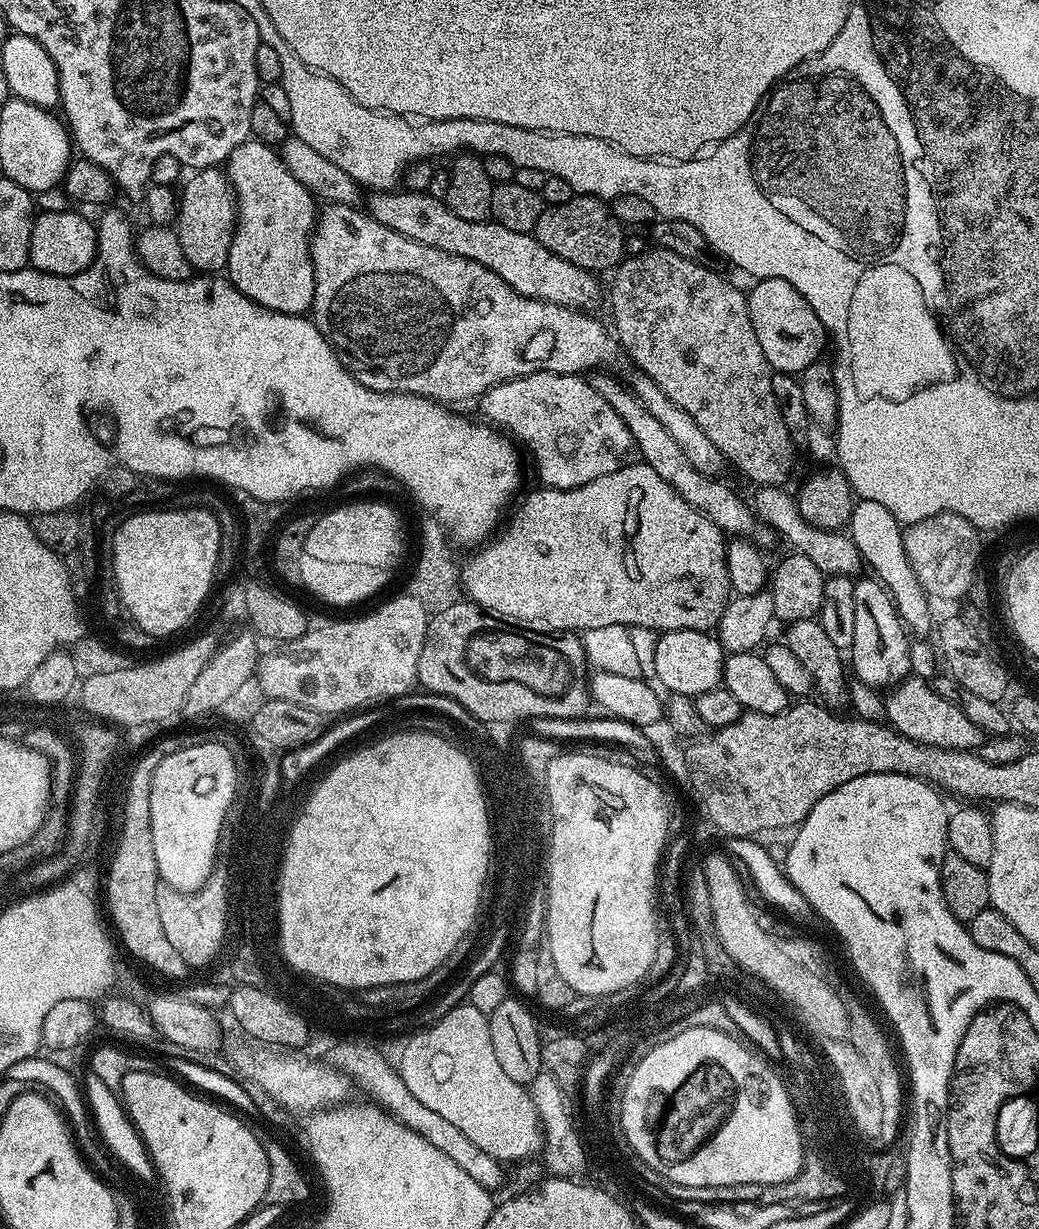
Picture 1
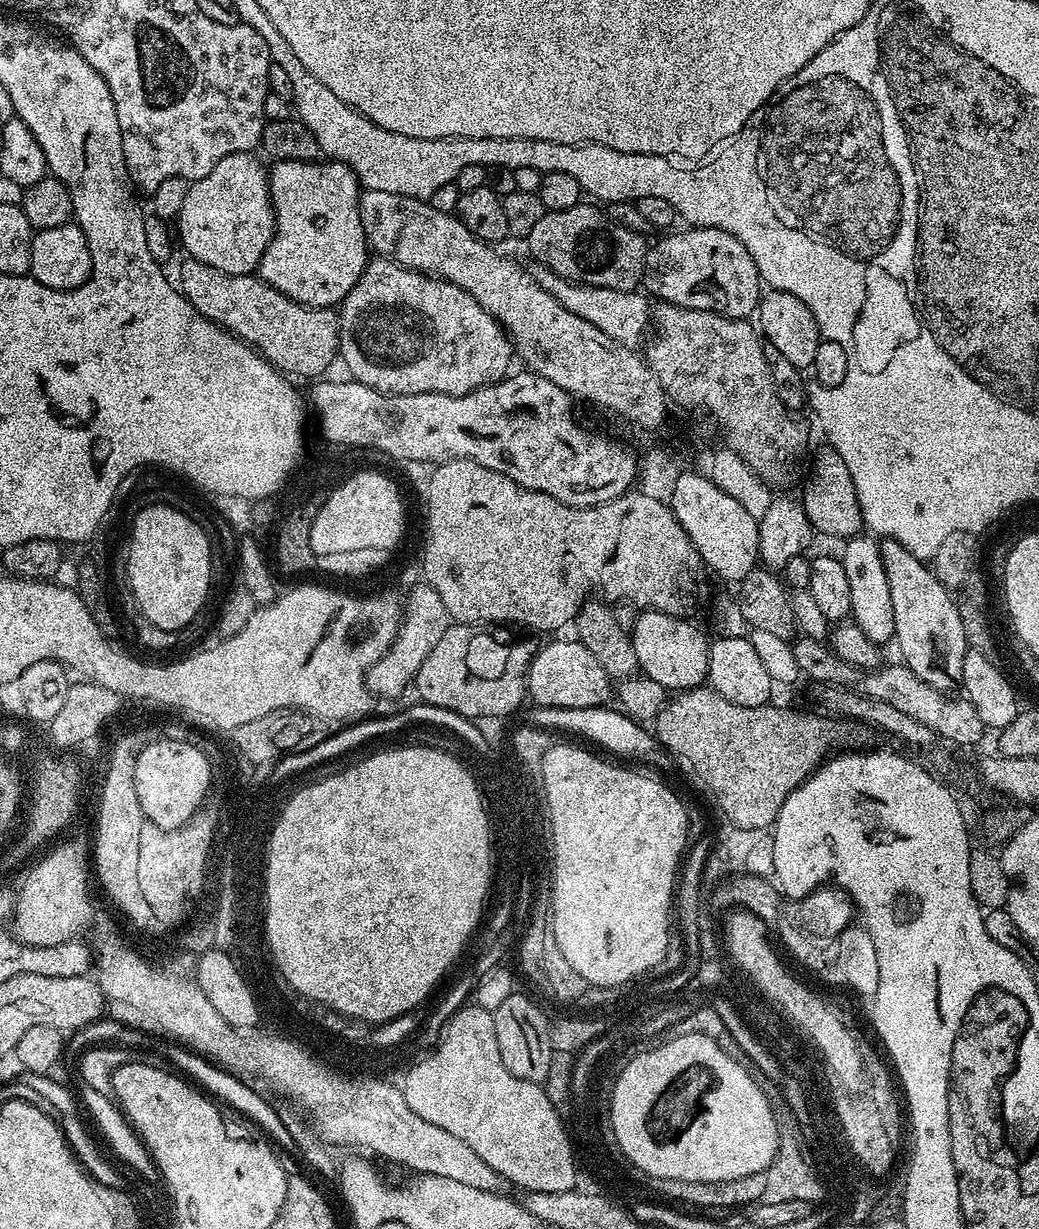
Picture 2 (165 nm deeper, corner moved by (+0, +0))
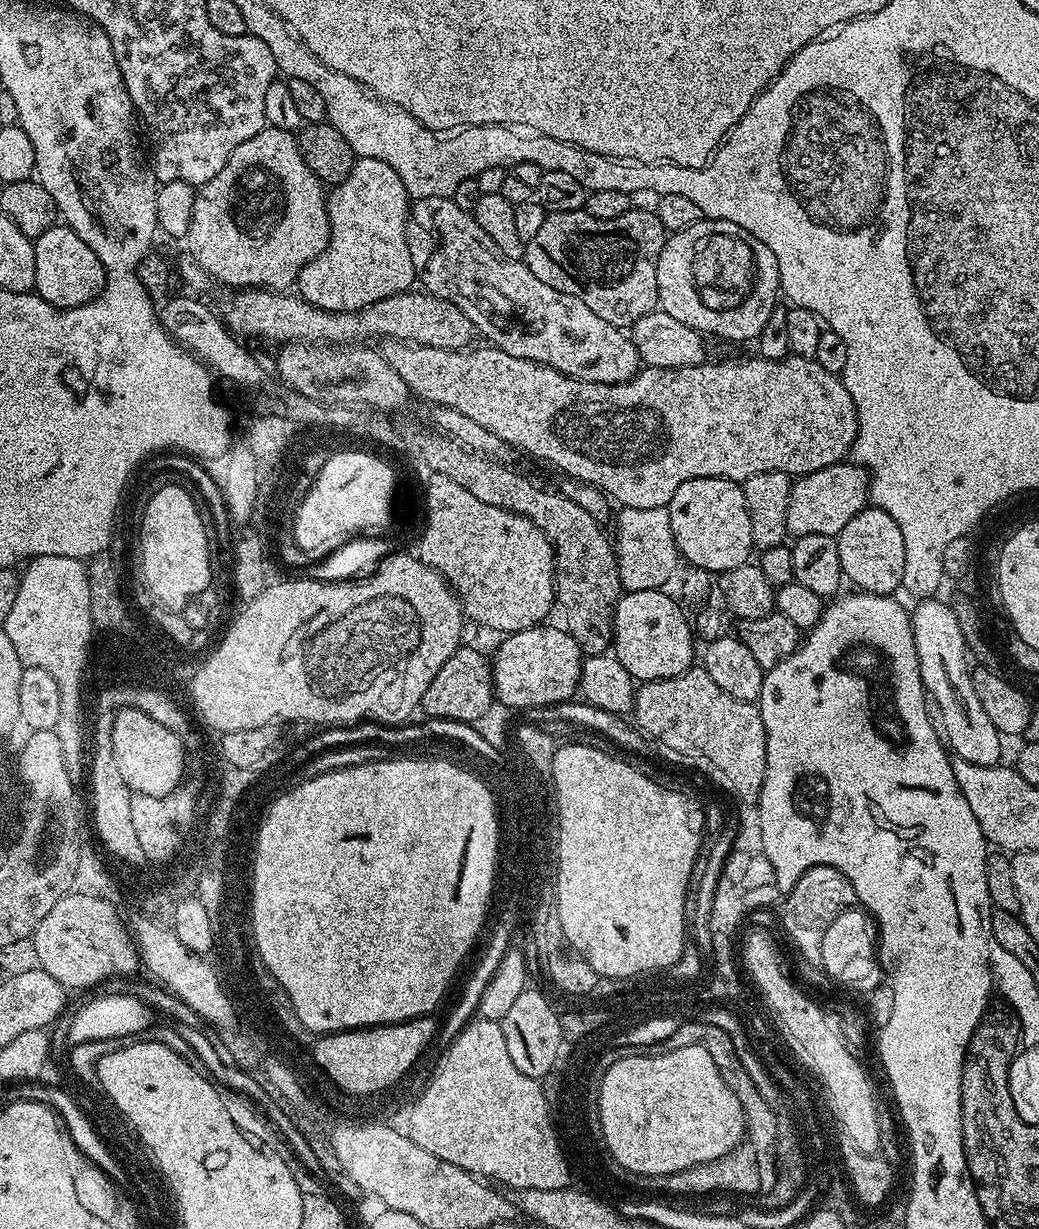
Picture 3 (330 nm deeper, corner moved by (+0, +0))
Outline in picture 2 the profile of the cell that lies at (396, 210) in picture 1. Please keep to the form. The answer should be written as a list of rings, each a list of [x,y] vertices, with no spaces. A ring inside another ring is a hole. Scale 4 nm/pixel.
[[[543,266],[537,267],[534,275],[542,290],[558,298],[558,302],[562,302],[566,310],[590,322],[590,326],[598,326],[598,330],[602,330],[606,338],[614,338],[614,342],[633,350],[639,349],[645,343],[650,332],[650,303],[648,304],[649,297],[643,291],[606,290],[602,286],[577,284]]]

